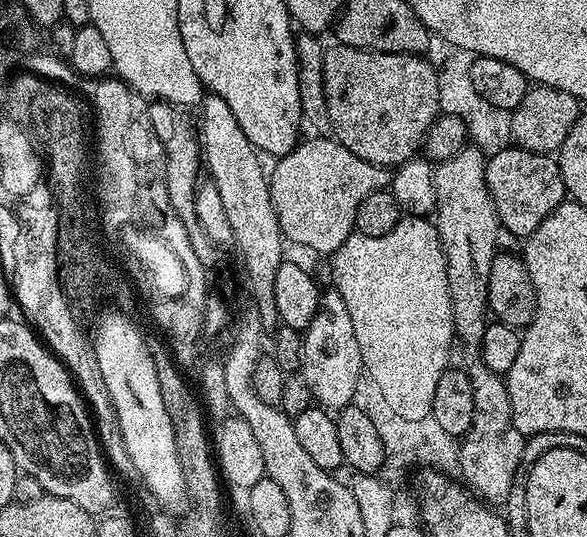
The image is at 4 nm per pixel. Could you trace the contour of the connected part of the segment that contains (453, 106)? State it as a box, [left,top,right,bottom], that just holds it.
[427,36,510,139]

